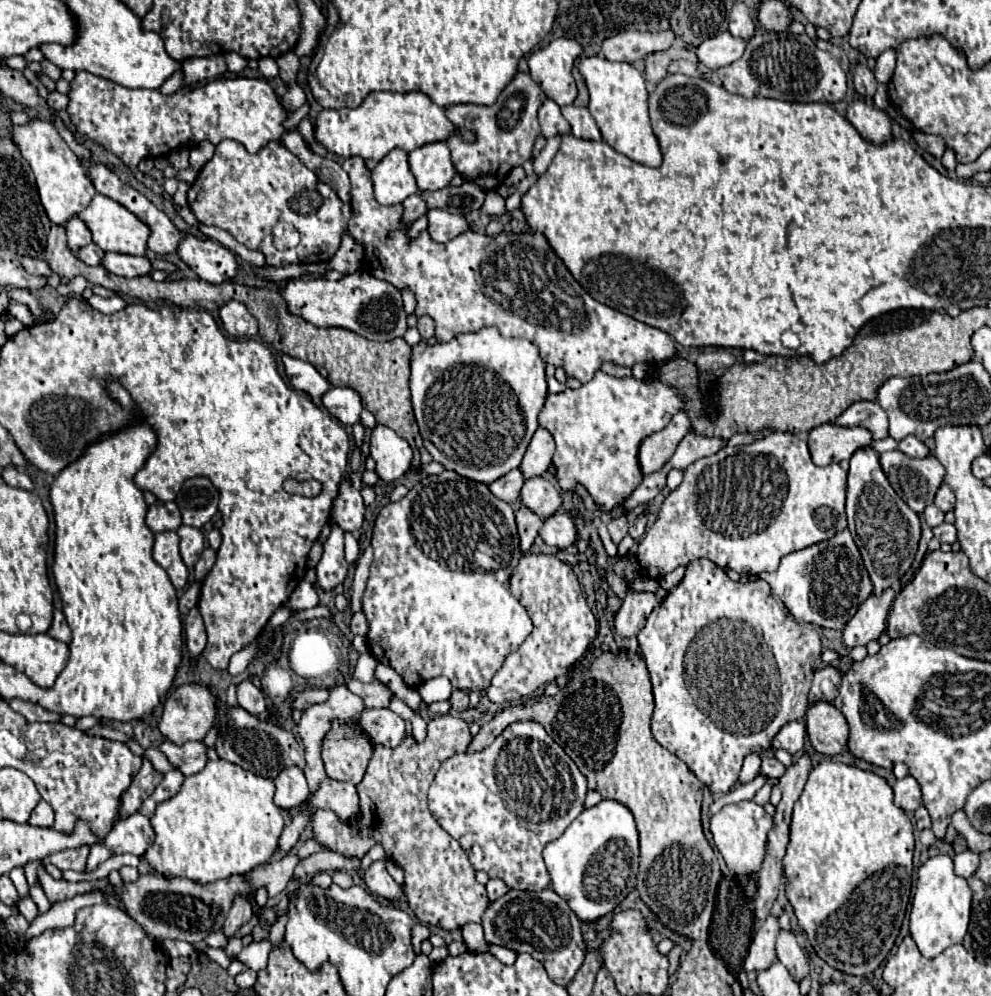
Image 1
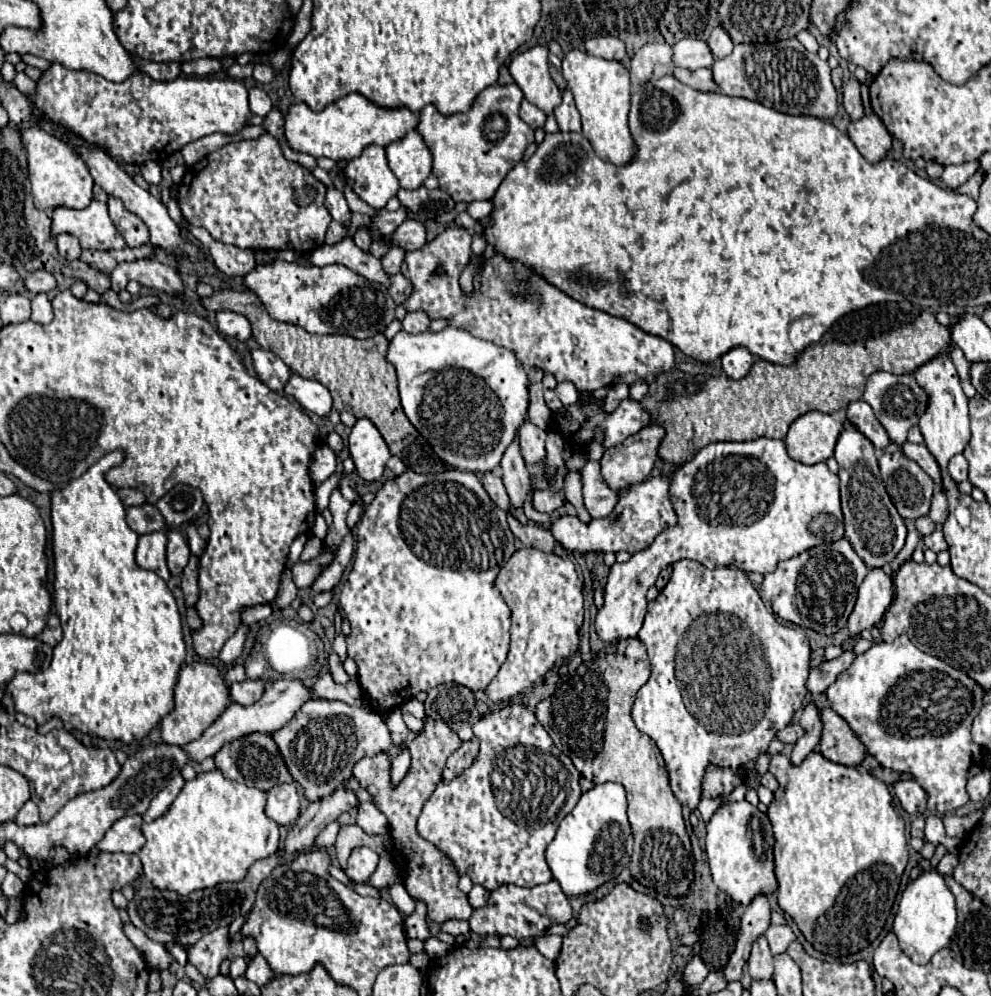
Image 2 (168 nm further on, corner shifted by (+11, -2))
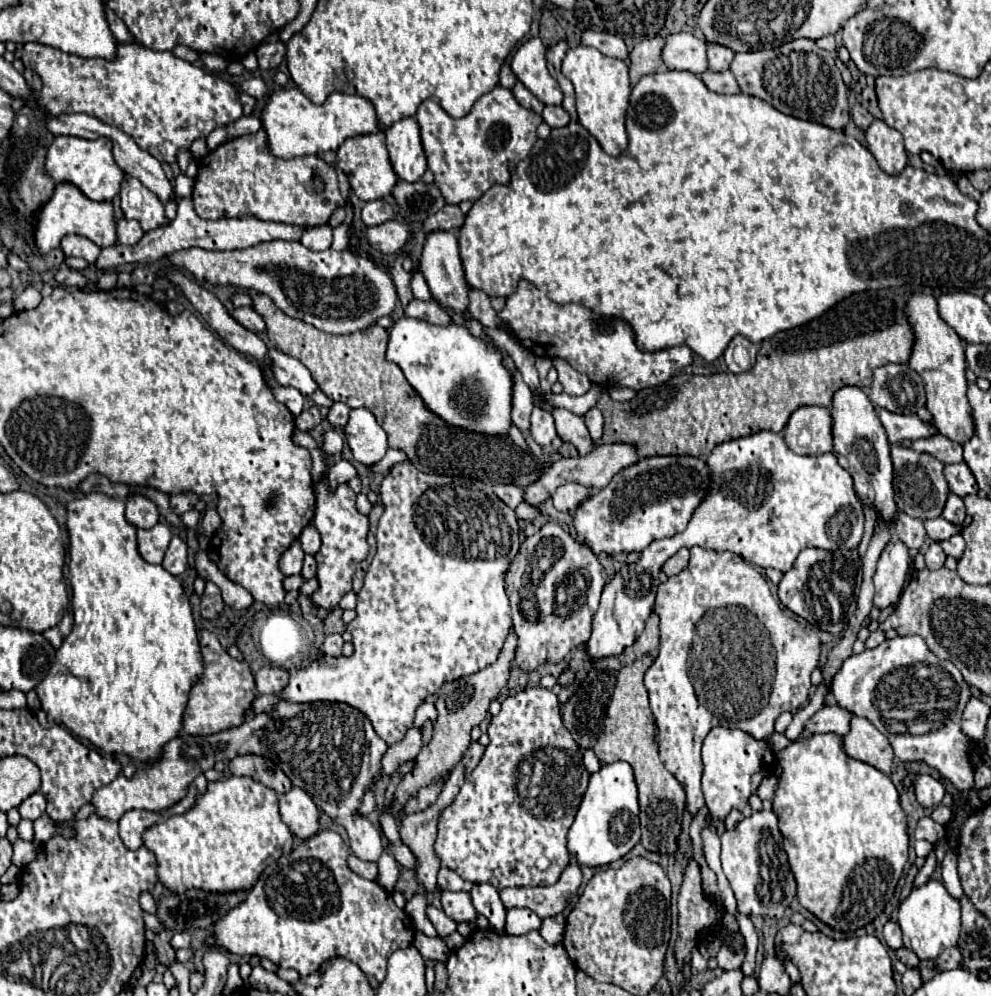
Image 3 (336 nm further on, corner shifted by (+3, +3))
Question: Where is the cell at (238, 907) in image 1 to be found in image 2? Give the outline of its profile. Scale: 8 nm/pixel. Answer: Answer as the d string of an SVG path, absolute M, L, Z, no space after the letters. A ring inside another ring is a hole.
M219 927L213 933L203 935L189 949L189 963L193 963L205 979L213 979L219 975L219 967L229 953L227 927Z

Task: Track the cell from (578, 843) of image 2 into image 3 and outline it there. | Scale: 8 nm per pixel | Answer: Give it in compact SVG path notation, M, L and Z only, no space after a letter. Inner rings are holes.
M627 762L601 766L601 770L591 776L589 786L583 794L581 806L577 810L575 822L569 828L569 834L567 834L569 854L575 858L575 862L581 868L597 868L597 866L607 866L611 862L621 860L637 842L639 842L639 802L637 802L637 786L635 786L633 770Z

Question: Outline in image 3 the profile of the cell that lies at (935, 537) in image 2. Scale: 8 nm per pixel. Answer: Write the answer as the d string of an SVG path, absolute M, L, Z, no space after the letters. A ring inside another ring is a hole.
M955 534L943 542L939 542L939 546L945 550L947 556L953 556L953 558L959 558L963 554L963 548L965 548L965 542L963 542L963 536L961 534Z

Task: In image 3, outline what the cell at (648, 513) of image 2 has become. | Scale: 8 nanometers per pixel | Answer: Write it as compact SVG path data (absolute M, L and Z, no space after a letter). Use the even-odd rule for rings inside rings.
M653 456L653 458L643 458L641 462L637 462L637 464L629 466L629 468L625 468L625 470L621 470L619 474L615 474L613 480L609 482L609 486L605 486L603 490L595 492L591 500L583 502L583 504L577 508L577 512L573 514L573 526L575 526L575 530L577 530L579 542L583 542L585 546L591 546L591 550L593 550L597 556L599 556L601 552L605 552L605 554L641 552L641 550L645 550L653 540L669 538L669 536L675 536L675 534L683 532L685 526L687 526L687 522L689 522L689 518L691 518L691 514L695 512L695 508L699 506L699 502L701 502L703 496L707 494L707 488L709 488L709 470L707 470L707 464L705 464L703 460L699 460L699 458L693 458L693 456Z

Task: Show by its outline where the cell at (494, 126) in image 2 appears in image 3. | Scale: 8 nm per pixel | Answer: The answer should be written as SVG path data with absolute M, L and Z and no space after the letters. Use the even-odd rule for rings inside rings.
M495 86L491 92L483 94L475 104L473 110L463 118L451 118L435 100L423 100L417 110L417 122L421 128L421 142L427 154L427 166L435 174L435 184L445 196L447 204L459 204L463 200L479 200L493 184L507 184L511 180L509 170L523 160L531 146L537 142L537 126L543 122L541 114L527 110L515 102L511 90L503 86Z

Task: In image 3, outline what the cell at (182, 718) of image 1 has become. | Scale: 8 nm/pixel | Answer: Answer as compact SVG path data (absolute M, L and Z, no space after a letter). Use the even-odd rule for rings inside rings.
M201 630L201 654L203 654L203 674L197 678L189 692L189 702L183 714L183 732L193 736L215 734L243 722L243 712L251 706L257 696L255 680L249 666L241 660L235 660L219 644L217 636Z

